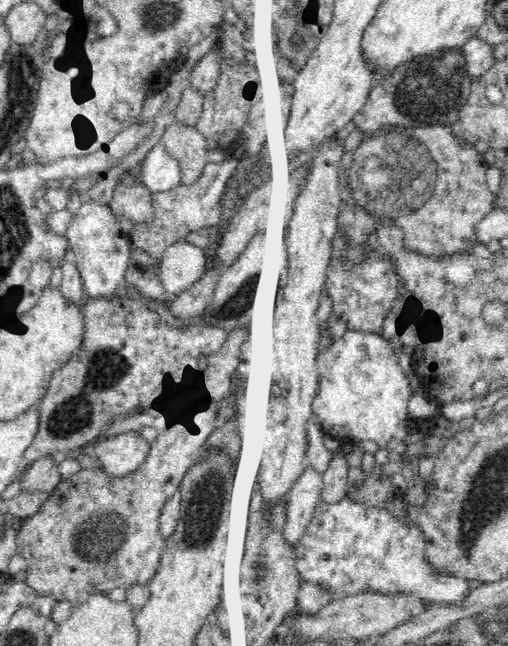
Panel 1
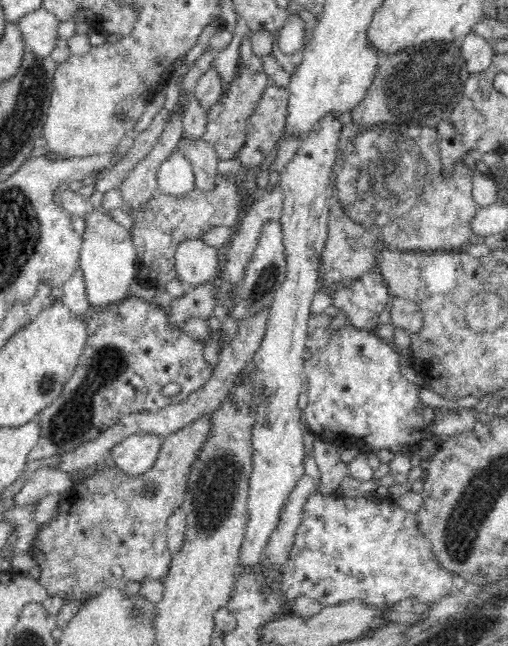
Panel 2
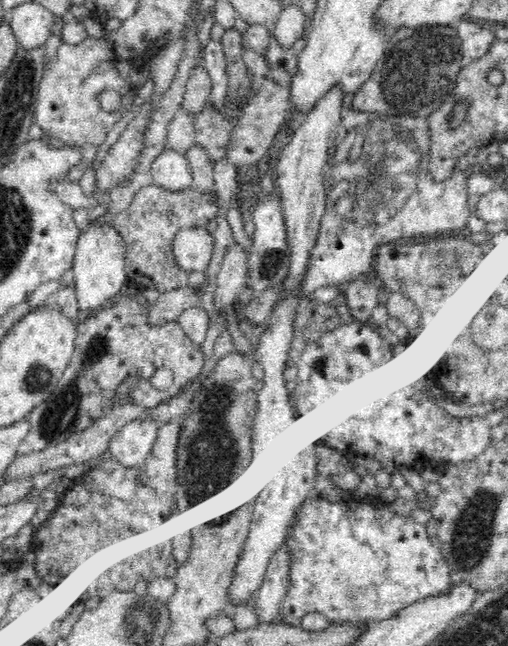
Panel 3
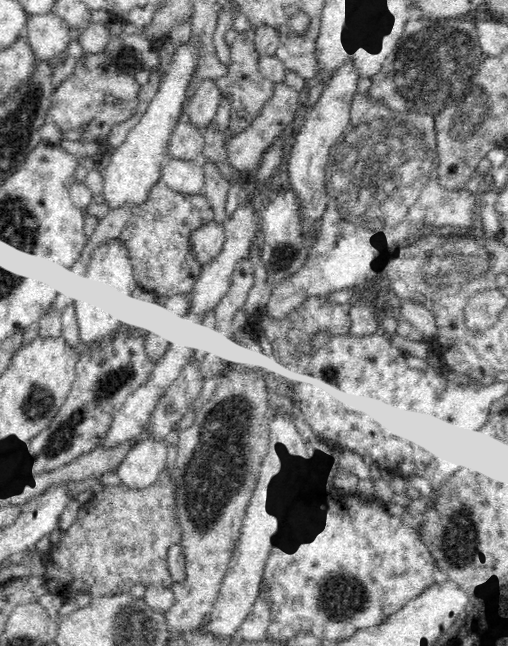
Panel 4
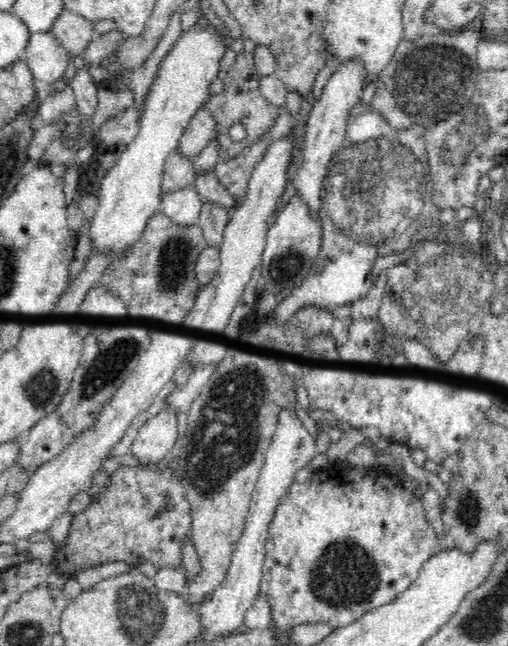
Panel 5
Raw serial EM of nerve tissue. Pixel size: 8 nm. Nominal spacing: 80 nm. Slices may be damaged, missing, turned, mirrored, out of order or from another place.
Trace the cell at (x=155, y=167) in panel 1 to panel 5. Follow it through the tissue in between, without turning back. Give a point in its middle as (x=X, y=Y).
(x=184, y=205)

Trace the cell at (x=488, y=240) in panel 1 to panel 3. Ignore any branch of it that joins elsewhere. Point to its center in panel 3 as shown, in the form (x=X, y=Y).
(x=492, y=208)

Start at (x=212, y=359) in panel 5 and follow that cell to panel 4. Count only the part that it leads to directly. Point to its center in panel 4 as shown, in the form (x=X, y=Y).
(x=241, y=281)

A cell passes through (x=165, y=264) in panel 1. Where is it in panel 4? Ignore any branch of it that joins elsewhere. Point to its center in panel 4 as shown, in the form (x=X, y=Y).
(x=205, y=243)

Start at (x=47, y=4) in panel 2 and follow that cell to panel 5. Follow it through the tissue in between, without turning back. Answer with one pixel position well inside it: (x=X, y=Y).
(x=74, y=32)

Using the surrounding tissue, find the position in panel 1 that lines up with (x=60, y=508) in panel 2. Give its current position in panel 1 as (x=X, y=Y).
(x=53, y=508)

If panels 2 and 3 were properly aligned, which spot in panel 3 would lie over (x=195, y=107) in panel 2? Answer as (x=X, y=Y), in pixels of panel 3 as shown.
(x=187, y=96)

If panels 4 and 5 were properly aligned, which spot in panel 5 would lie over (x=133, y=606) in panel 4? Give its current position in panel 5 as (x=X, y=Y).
(x=138, y=588)

